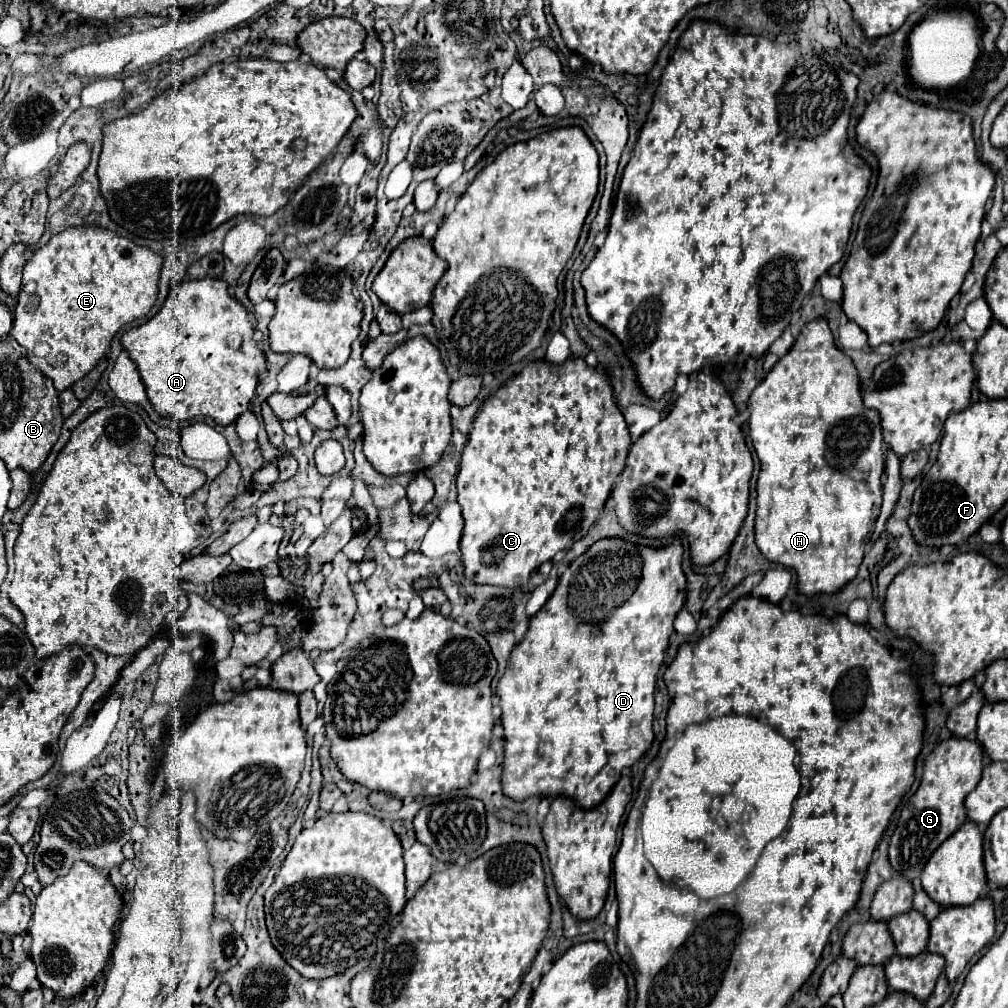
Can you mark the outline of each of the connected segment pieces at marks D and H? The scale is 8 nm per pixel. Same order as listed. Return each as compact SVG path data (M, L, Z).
M602 539L596 541L586 553L574 559L552 593L552 597L544 603L544 607L530 619L528 633L522 643L510 655L508 669L498 681L498 697L502 709L502 727L504 727L504 763L502 763L502 791L512 801L524 801L528 797L570 797L574 803L584 809L592 809L600 805L612 787L618 783L622 771L630 769L640 755L652 745L654 733L654 689L656 689L656 675L660 665L664 663L664 651L668 647L670 635L674 633L674 619L684 605L686 599L686 577L682 573L682 543L676 539L674 543L652 549L652 547L634 547L622 539Z
M826 319L810 321L792 349L756 385L748 399L750 439L760 459L758 511L754 541L770 561L796 571L796 589L802 595L838 593L850 583L864 559L874 523L880 515L884 447L880 417L862 405L860 381L850 357L836 345Z

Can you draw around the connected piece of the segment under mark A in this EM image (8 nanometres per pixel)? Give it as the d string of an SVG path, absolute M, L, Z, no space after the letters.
M204 277L180 281L172 287L162 309L144 325L126 331L120 341L130 359L136 363L146 385L148 401L158 415L168 415L180 421L206 415L218 425L228 425L248 409L258 385L258 371L266 367L264 353L256 347L252 335L254 325L248 319L246 309L228 295L228 285L222 279Z

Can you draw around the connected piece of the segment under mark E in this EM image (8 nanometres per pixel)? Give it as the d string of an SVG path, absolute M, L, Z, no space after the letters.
M68 227L54 235L34 253L34 259L26 263L10 337L28 351L28 363L32 367L36 365L44 377L52 379L56 391L62 393L98 365L108 353L110 341L120 327L148 315L156 303L160 267L160 255L146 247L138 247L114 231L100 227Z

